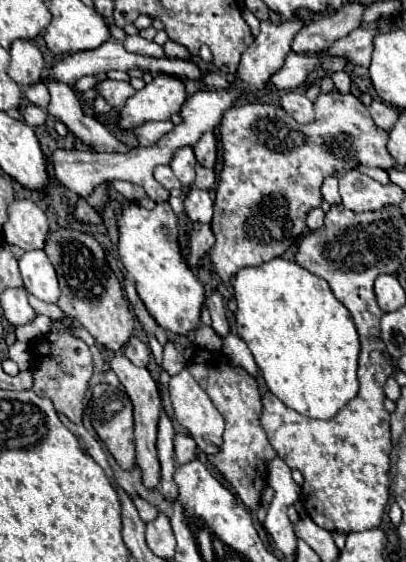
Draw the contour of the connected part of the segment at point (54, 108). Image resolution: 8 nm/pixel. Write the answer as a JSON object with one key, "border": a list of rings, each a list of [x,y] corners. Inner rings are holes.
{"border":[[[46,83],[50,91],[48,113],[62,121],[78,139],[86,141],[96,151],[120,151],[126,153],[130,147],[116,139],[108,127],[98,123],[92,115],[84,113],[74,91],[66,83]]]}

